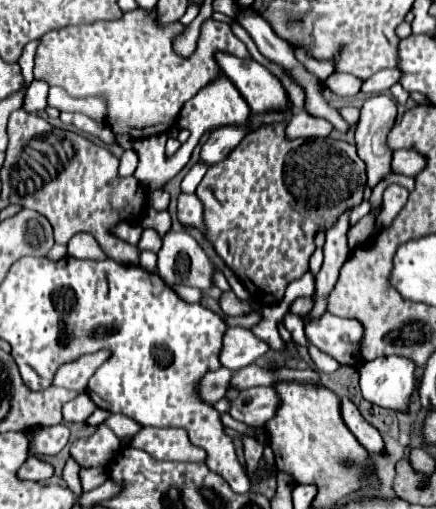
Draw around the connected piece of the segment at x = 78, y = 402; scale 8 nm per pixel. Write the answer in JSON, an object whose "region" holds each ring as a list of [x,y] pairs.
{"region":[[[81,394],[63,406],[63,420],[65,422],[85,422],[93,414],[93,410],[95,410],[95,404],[91,402],[91,398],[87,394]]]}

